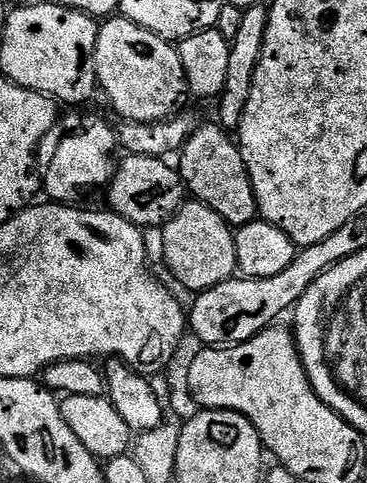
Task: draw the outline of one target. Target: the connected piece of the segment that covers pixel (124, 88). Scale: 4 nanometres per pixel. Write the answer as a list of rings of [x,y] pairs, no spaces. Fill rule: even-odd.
[[[109,18],[98,27],[97,41],[93,61],[97,67],[97,82],[99,87],[107,92],[110,98],[110,109],[117,111],[122,121],[153,124],[160,120],[167,120],[181,107],[181,99],[186,99],[187,89],[183,62],[179,62],[176,47],[170,41],[157,36],[151,30],[139,26],[135,22],[124,18]]]

